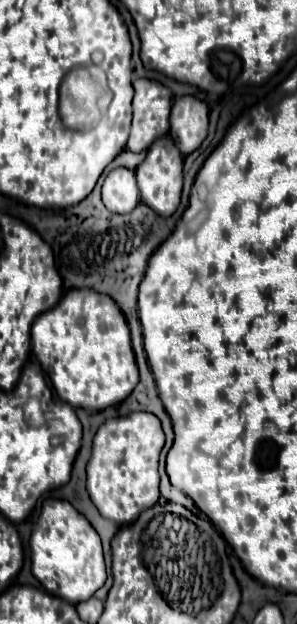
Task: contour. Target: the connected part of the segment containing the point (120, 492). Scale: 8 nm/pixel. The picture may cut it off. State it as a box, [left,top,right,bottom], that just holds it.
[86,412,164,524]

